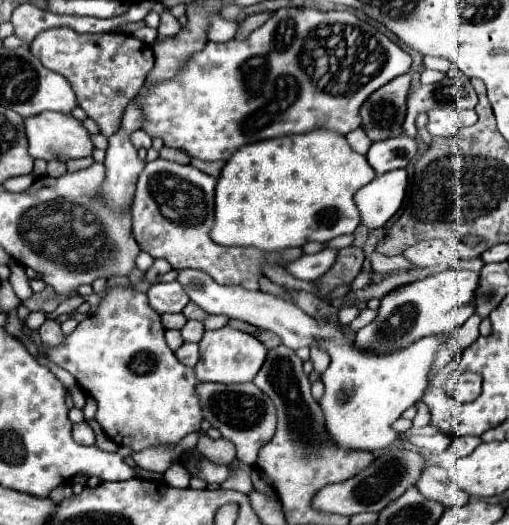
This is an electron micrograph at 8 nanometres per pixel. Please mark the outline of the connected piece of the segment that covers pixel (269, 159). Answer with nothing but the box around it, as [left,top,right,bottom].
[209,130,375,252]

